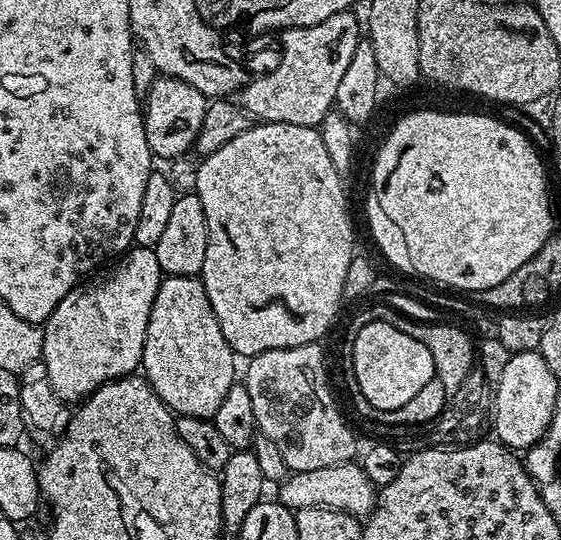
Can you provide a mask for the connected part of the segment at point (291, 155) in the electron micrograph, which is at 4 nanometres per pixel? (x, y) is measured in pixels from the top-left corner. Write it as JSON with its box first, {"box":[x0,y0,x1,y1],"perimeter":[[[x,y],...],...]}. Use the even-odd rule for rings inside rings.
{"box":[195,123,353,359],"perimeter":[[[253,123],[243,135],[235,135],[231,143],[223,143],[219,151],[204,154],[200,158],[201,166],[197,169],[195,192],[199,203],[203,203],[203,215],[207,219],[207,255],[199,274],[205,284],[207,299],[211,299],[211,311],[219,319],[223,339],[232,347],[238,358],[248,359],[263,351],[275,351],[283,347],[299,347],[320,342],[321,336],[333,325],[341,301],[345,297],[347,267],[351,267],[353,250],[353,221],[349,218],[349,201],[345,198],[345,185],[342,174],[335,171],[327,150],[323,147],[320,132],[312,125],[292,125],[291,123]]]}

